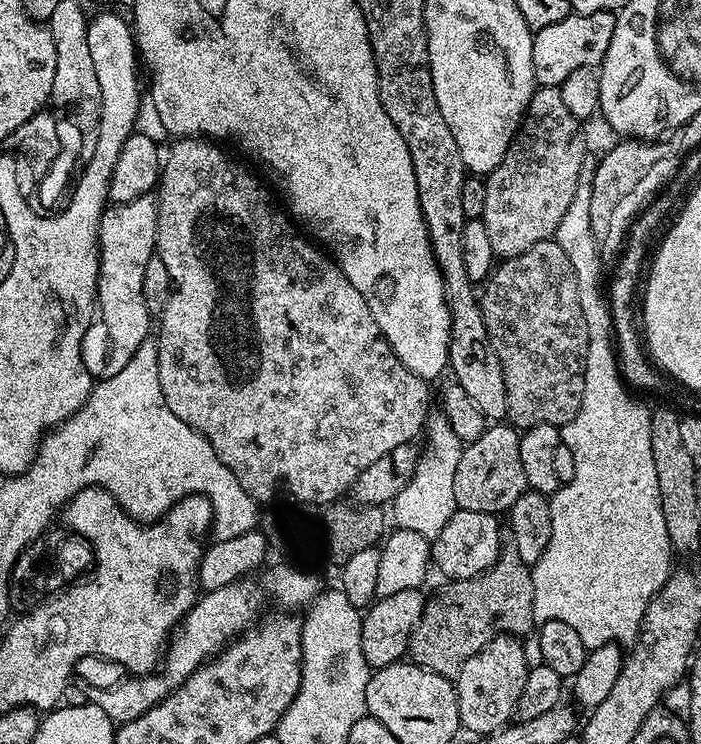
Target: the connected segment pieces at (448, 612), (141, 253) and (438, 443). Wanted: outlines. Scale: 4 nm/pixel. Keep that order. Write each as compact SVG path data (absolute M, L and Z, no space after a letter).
M508 542L501 547L493 568L469 580L448 580L425 599L422 618L418 618L418 626L414 626L407 655L413 664L439 676L455 678L466 658L474 658L497 633L524 638L535 624L532 570L518 558L518 550Z
M149 194L134 202L112 204L105 208L100 219L100 277L96 287L98 320L104 323L104 332L112 345L108 348L107 375L113 376L134 358L138 346L149 339L150 317L142 298L142 277L146 262L156 250L158 234L158 206L156 196Z
M432 414L428 417L426 437L428 436L428 453L423 453L416 466L416 473L402 486L390 505L396 528L414 530L423 536L434 538L450 522L456 513L454 502L454 470L458 470L458 458L462 451L462 442L454 430L450 430L450 422L442 414Z

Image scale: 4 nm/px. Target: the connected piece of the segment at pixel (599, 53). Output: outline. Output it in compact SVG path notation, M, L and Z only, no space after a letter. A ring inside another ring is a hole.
M578 12L535 32L532 37L532 57L537 85L541 88L560 88L574 70L599 66L610 46L610 38L614 38L615 25L616 12Z

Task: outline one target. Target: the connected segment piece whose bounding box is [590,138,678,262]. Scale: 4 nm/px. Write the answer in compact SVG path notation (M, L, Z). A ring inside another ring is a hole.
M631 138L616 143L620 144L614 145L600 161L595 161L590 194L590 230L594 230L594 242L598 242L601 257L608 262L619 257L636 217L675 176L678 167L675 159L663 164L668 152L659 148L659 143Z

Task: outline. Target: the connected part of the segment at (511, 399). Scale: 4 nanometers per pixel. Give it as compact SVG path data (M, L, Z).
M555 238L534 242L530 250L501 259L483 288L479 301L486 334L506 378L507 423L517 430L570 423L582 406L588 327L566 250Z

